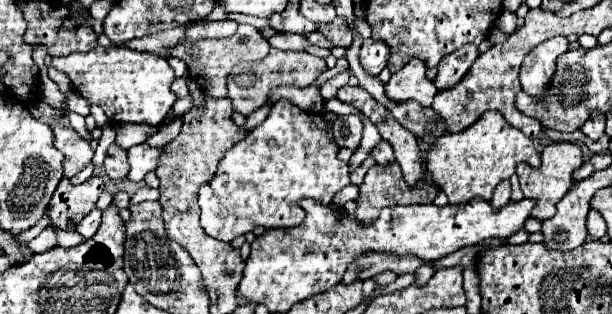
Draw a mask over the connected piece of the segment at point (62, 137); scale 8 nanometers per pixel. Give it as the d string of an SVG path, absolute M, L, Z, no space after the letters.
M63 117L53 125L53 145L63 151L63 169L65 177L75 177L87 163L93 159L93 149L91 145L79 137L79 133L71 127L69 119Z

